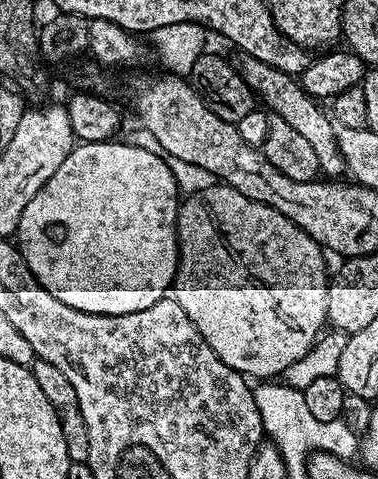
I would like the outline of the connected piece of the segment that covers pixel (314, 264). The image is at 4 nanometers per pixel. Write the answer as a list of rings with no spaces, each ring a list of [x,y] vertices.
[[[216,186],[194,193],[180,203],[177,239],[179,242],[179,265],[175,270],[173,299],[179,303],[181,310],[185,310],[185,314],[189,314],[189,322],[193,322],[193,326],[197,326],[201,338],[205,338],[205,342],[209,342],[213,354],[217,354],[217,358],[221,358],[221,362],[225,362],[225,366],[229,366],[235,372],[243,373],[247,378],[252,378],[251,376],[277,378],[282,375],[287,366],[292,365],[297,359],[303,358],[310,351],[327,324],[325,298],[329,283],[329,268],[327,272],[327,264],[323,261],[324,249],[320,248],[318,242],[313,238],[309,238],[309,234],[305,234],[305,230],[295,227],[293,222],[289,222],[289,218],[285,218],[285,214],[277,214],[277,210],[245,198],[245,194],[233,190],[230,186]]]

